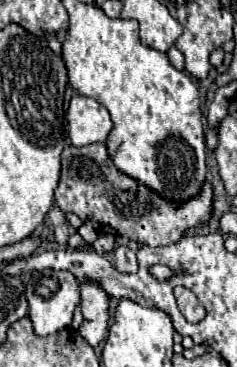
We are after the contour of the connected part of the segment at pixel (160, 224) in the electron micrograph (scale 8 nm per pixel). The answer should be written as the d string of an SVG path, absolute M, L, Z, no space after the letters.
M92 143L84 147L70 145L62 151L62 173L56 187L56 203L64 213L74 213L82 221L90 221L96 233L126 235L136 243L162 247L176 243L188 229L210 223L214 187L206 181L196 197L182 203L168 201L148 185L118 171L104 143Z

